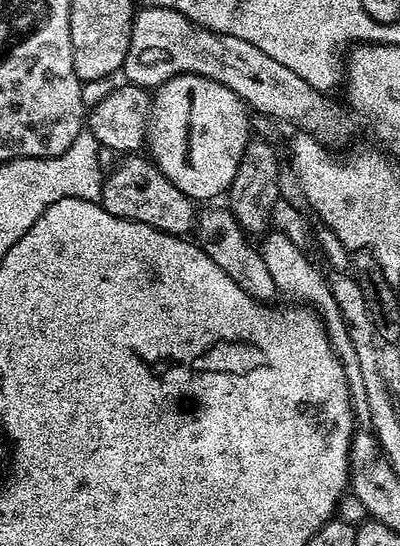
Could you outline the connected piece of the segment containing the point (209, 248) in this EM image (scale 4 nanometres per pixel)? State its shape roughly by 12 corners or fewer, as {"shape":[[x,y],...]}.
{"shape":[[204,208],[203,253],[260,303],[277,290],[229,208]]}

